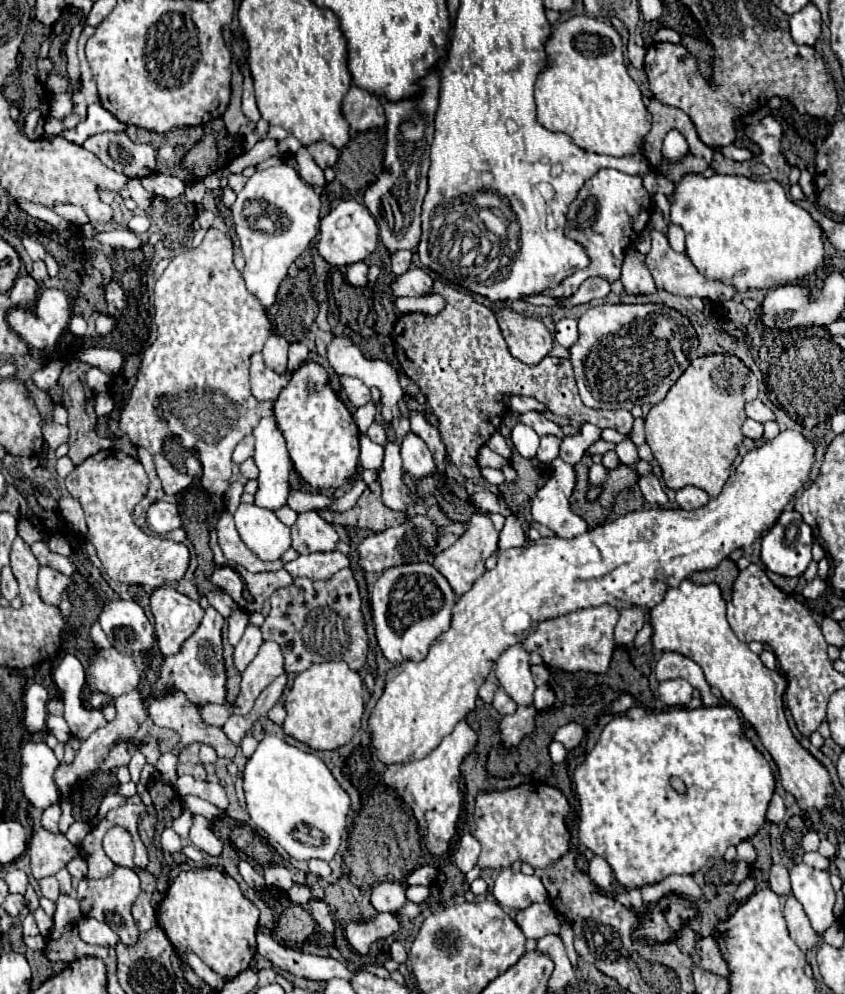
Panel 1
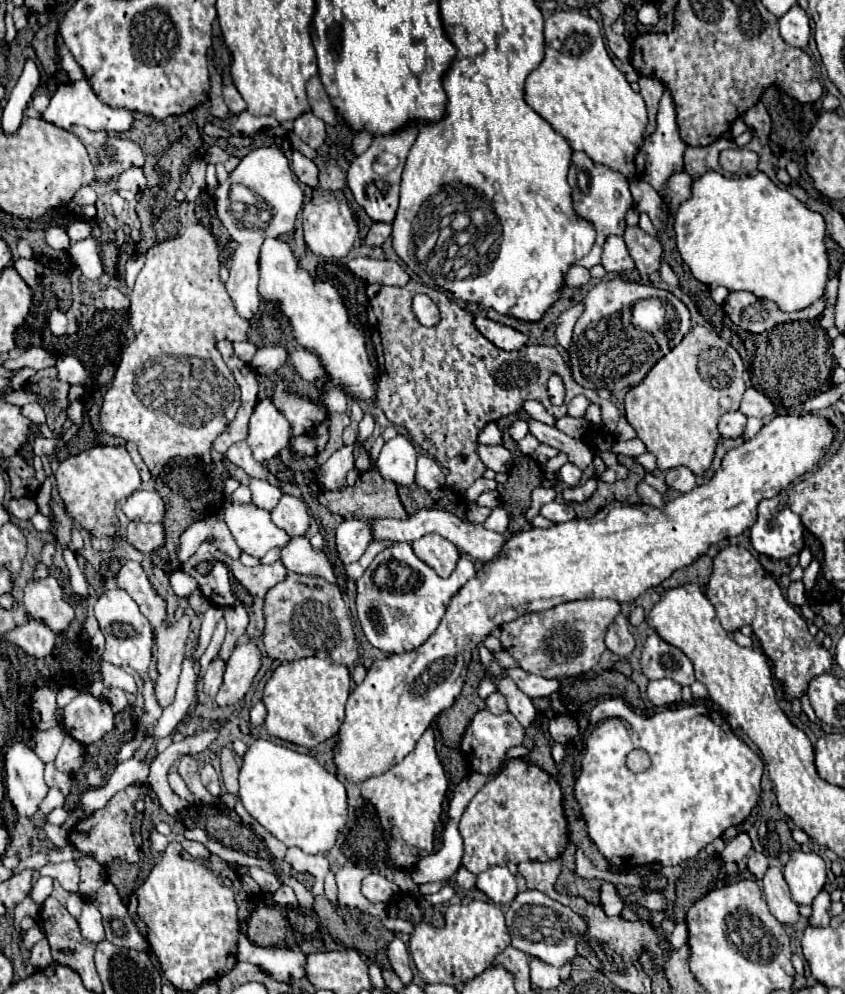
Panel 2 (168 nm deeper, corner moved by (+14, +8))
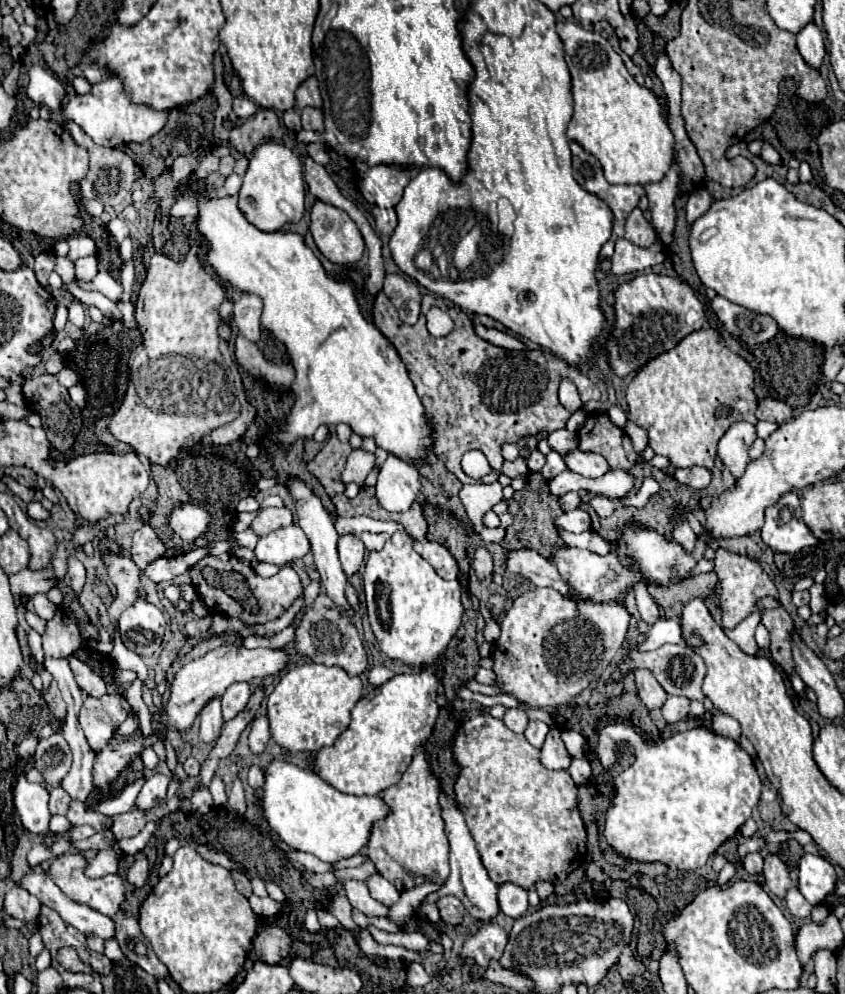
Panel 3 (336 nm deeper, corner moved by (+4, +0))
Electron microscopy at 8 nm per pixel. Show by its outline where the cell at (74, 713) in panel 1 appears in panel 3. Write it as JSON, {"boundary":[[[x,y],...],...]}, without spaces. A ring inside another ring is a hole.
{"boundary":[[[104,694],[102,698],[88,696],[80,710],[80,728],[94,752],[102,750],[116,728],[130,714],[130,704],[122,694]]]}

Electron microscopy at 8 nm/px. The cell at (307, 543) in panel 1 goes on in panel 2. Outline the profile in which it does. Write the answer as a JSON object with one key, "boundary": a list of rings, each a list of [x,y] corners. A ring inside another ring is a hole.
{"boundary":[[[282,494],[278,506],[272,510],[272,522],[282,528],[290,538],[304,536],[310,528],[310,514],[304,500]]]}

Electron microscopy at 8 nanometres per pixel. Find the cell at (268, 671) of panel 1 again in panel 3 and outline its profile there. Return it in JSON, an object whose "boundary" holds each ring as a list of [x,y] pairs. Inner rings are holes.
{"boundary":[[[236,682],[236,684],[232,684],[224,692],[224,696],[220,698],[220,702],[222,702],[222,716],[224,716],[226,722],[232,720],[232,718],[236,718],[236,714],[244,710],[250,694],[252,692],[250,692],[248,682]]]}

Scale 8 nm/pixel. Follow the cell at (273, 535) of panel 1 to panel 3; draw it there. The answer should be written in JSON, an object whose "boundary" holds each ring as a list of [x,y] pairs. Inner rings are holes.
{"boundary":[[[290,524],[286,528],[270,532],[266,538],[260,538],[254,548],[254,554],[260,562],[270,562],[276,566],[284,566],[292,560],[298,560],[308,552],[310,542],[298,524]]]}

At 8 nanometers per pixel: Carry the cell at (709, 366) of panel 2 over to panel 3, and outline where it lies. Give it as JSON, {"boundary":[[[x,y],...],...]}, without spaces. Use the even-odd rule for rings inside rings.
{"boundary":[[[700,328],[682,338],[672,350],[658,354],[642,370],[636,372],[626,390],[630,420],[648,430],[650,448],[656,454],[664,454],[672,460],[674,468],[682,466],[714,466],[716,444],[722,434],[738,420],[758,422],[754,416],[756,394],[754,394],[754,372],[750,364],[734,354],[720,342],[720,336],[714,328]]]}

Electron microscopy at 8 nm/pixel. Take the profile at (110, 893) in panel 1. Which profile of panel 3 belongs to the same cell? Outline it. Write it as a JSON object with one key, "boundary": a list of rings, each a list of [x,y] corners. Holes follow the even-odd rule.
{"boundary":[[[118,912],[114,916],[114,922],[116,922],[116,940],[126,958],[156,978],[168,978],[168,968],[158,960],[150,942],[140,932],[138,920]]]}

